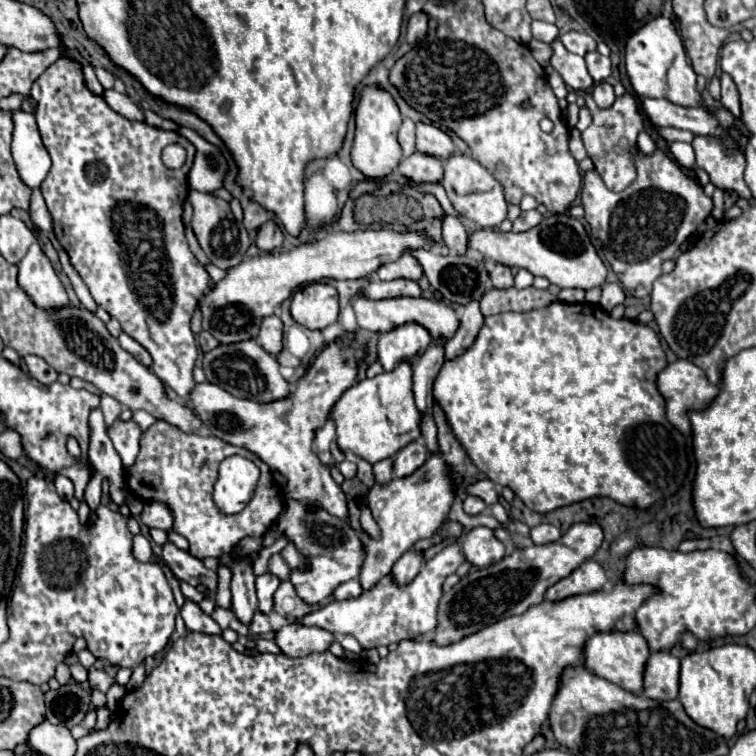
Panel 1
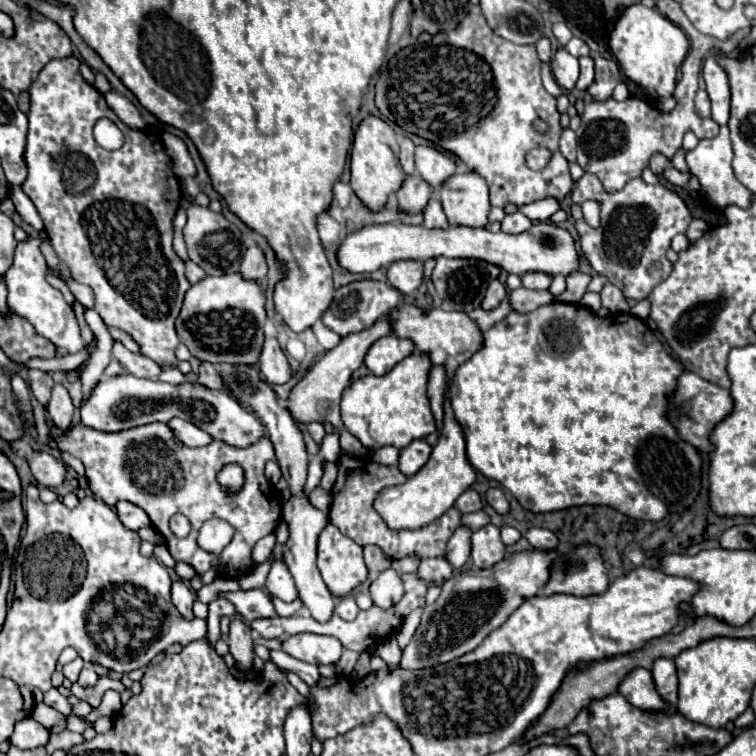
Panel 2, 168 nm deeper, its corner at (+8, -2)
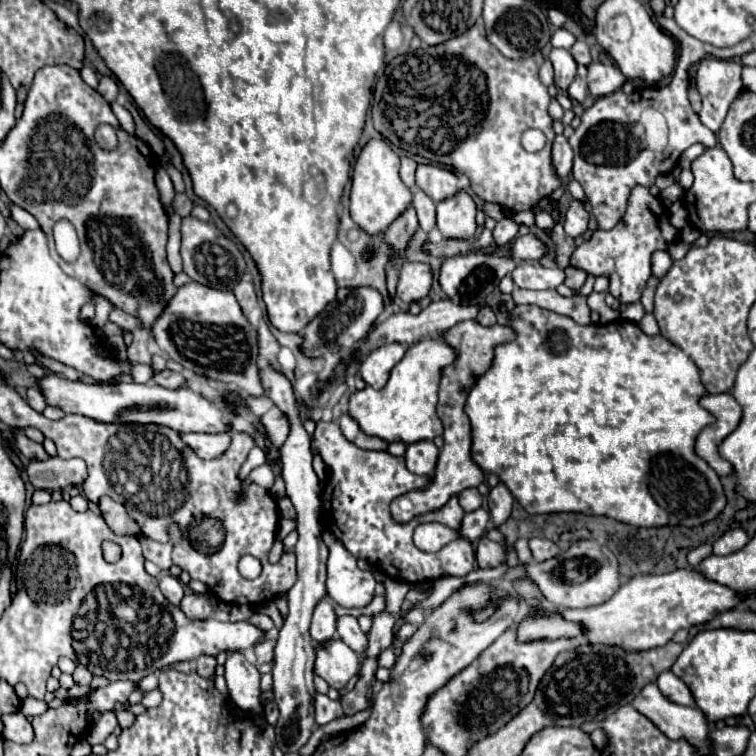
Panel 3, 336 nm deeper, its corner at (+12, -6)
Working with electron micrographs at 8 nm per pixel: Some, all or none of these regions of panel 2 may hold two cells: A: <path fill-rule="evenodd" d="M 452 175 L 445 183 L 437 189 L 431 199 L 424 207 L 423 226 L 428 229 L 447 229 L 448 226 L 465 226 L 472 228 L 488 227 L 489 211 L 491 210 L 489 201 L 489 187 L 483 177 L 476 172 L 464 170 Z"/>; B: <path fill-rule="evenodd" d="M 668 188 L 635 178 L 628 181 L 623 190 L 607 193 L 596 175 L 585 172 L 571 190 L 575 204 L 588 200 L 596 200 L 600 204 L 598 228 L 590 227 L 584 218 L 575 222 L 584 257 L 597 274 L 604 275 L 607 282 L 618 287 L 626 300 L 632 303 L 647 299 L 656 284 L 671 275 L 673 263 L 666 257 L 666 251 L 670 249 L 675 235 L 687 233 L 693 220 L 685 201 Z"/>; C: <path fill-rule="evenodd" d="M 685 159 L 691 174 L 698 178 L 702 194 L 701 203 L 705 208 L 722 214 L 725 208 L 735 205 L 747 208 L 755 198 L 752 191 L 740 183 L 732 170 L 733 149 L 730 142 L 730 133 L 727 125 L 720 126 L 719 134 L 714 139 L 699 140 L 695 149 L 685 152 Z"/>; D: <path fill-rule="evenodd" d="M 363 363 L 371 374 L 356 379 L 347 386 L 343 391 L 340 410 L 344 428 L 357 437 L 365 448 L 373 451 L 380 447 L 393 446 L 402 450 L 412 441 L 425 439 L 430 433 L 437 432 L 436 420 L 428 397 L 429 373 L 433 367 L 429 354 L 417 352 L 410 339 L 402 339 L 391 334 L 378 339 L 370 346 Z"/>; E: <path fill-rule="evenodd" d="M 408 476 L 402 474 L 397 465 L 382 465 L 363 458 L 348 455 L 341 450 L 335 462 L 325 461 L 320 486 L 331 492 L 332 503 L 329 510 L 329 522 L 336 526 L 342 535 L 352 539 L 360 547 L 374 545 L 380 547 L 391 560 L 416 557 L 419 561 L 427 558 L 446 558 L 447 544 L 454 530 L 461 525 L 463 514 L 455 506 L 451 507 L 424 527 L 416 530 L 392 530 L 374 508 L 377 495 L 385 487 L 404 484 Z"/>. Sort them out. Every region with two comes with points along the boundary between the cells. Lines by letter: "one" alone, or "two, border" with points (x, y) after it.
A: two, border (435, 193), (442, 209), (449, 225)
B: one
C: one
D: two, border (416, 351), (402, 358), (383, 375), (371, 374)
E: two, border (335, 462), (336, 478), (330, 487), (331, 491)

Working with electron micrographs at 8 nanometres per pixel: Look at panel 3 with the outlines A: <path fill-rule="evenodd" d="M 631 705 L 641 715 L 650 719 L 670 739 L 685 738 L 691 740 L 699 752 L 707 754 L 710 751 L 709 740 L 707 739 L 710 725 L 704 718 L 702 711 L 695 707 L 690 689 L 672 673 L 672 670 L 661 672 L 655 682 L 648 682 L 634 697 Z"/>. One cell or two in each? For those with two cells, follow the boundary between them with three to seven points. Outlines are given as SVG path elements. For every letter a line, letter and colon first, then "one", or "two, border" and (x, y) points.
A: two, border (655, 682), (657, 688), (673, 702), (694, 706)

